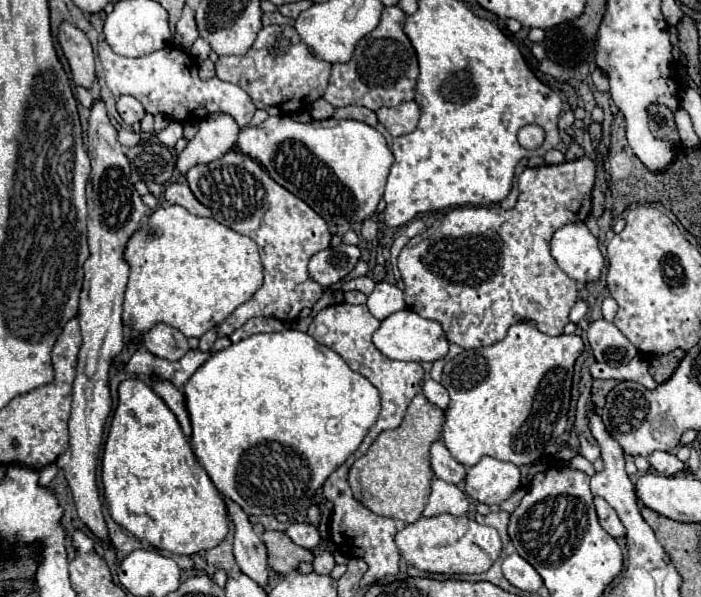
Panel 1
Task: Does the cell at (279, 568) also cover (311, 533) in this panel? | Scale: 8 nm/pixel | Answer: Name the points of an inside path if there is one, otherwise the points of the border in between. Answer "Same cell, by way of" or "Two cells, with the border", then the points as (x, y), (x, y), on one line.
Two cells, with the border (285, 532), (290, 537), (290, 540), (294, 542), (294, 544), (297, 544), (302, 548), (307, 548), (308, 550), (312, 551)

